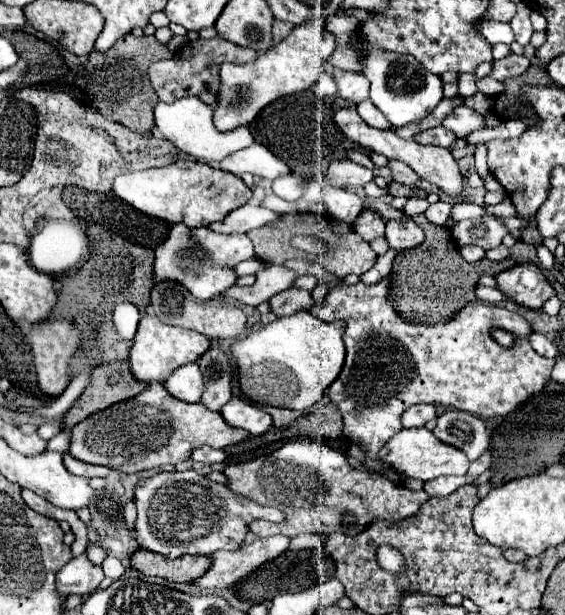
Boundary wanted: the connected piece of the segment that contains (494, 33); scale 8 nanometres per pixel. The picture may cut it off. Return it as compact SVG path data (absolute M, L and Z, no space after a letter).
M483 21L483 27L481 27L481 33L483 37L495 45L495 43L507 43L511 45L515 41L515 35L513 35L513 29L509 23L497 23L497 21Z

